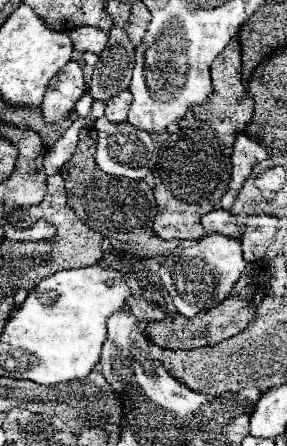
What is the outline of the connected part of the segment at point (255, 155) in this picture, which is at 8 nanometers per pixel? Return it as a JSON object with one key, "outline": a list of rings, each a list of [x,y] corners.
{"outline":[[[244,131],[238,133],[234,147],[232,147],[232,175],[230,175],[230,185],[228,191],[222,197],[222,209],[230,209],[234,199],[238,197],[244,179],[252,173],[252,167],[260,161],[268,157],[266,149],[262,145],[258,145],[256,141],[252,141]]]}

